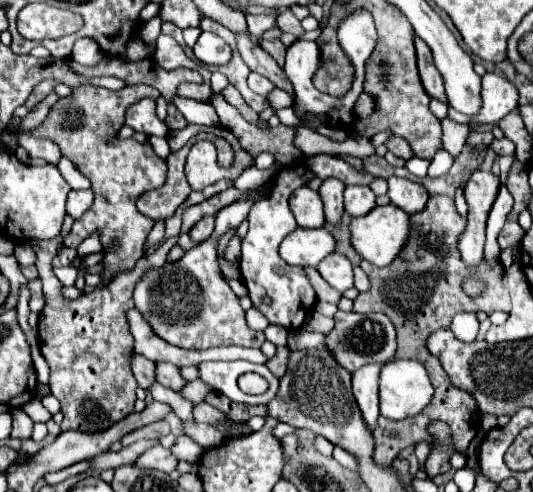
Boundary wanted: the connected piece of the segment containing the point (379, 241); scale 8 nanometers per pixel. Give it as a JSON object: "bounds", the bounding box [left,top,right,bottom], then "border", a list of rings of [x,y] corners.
{"bounds":[350,205,408,267],"border":[[[386,205],[386,207],[374,207],[370,213],[362,215],[362,217],[354,217],[350,221],[350,243],[352,249],[366,261],[378,265],[378,267],[386,267],[394,261],[394,257],[400,253],[402,245],[406,243],[408,237],[408,213],[404,213],[402,209],[398,209],[396,205]]]}

